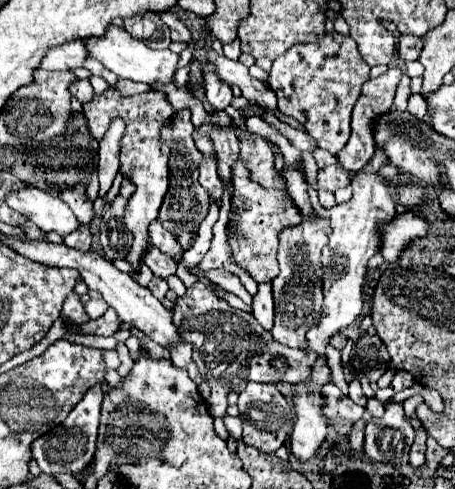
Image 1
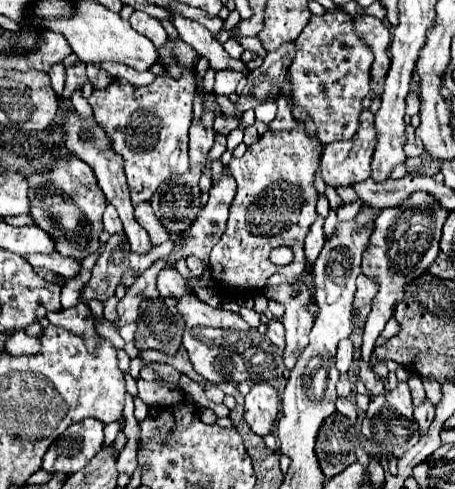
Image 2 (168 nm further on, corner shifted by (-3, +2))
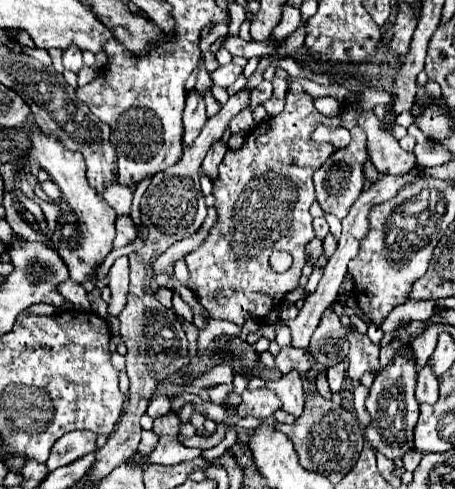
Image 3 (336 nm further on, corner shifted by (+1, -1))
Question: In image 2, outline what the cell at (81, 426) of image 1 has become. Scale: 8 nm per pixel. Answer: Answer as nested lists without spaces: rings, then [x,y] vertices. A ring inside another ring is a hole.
[[[85,419],[65,429],[65,433],[51,443],[43,457],[43,469],[49,473],[75,473],[83,469],[89,459],[103,447],[103,423]]]

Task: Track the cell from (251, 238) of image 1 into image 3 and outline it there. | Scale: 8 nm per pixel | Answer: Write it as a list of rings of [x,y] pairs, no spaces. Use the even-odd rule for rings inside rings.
[[[289,82],[287,104],[285,104],[283,112],[281,112],[279,116],[271,118],[271,120],[265,120],[265,122],[257,124],[257,126],[247,134],[245,144],[243,144],[239,150],[229,150],[229,152],[225,154],[223,162],[219,164],[217,184],[213,186],[215,208],[217,208],[217,214],[219,214],[217,224],[211,228],[211,232],[209,232],[205,244],[203,244],[199,250],[195,250],[195,252],[191,252],[191,254],[185,256],[185,262],[187,262],[187,266],[189,266],[189,274],[191,274],[189,286],[191,286],[191,290],[195,292],[195,296],[199,298],[199,302],[201,302],[201,306],[203,306],[203,310],[205,310],[205,316],[209,316],[209,318],[221,318],[221,320],[231,320],[231,322],[237,322],[237,324],[243,324],[243,320],[247,318],[247,314],[253,314],[253,316],[257,316],[257,318],[263,318],[273,306],[277,306],[277,304],[283,300],[283,296],[285,296],[287,292],[291,292],[293,288],[299,286],[299,276],[301,276],[301,270],[303,270],[303,266],[305,266],[303,248],[305,248],[305,244],[315,236],[315,234],[313,234],[313,228],[311,228],[313,216],[311,216],[311,212],[309,212],[311,204],[315,202],[313,174],[317,172],[317,168],[321,168],[321,164],[325,162],[325,158],[329,158],[331,152],[335,152],[335,148],[333,148],[331,144],[319,144],[319,142],[315,142],[315,140],[311,138],[311,134],[313,134],[313,130],[315,130],[317,124],[327,124],[327,122],[339,122],[339,126],[341,126],[341,118],[339,118],[339,116],[337,116],[337,118],[325,118],[323,114],[319,114],[319,112],[313,108],[313,98],[307,96],[297,82]],[[275,248],[283,248],[283,250],[291,252],[291,256],[293,256],[293,266],[291,266],[285,274],[277,274],[277,272],[273,272],[271,266],[269,266],[269,254],[271,254],[271,250],[275,250]]]

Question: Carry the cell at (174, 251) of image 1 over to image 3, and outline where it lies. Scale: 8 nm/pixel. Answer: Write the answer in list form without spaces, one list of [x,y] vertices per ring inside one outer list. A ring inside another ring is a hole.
[[[107,186],[107,194],[103,194],[107,204],[117,212],[117,216],[131,216],[131,198],[133,192],[125,186]]]

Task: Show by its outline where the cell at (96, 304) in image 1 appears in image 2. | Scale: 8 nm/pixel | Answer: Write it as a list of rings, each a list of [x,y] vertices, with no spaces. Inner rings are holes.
[[[69,281],[69,283],[63,287],[61,305],[63,305],[65,309],[73,307],[73,305],[79,301],[79,289],[81,289],[81,283],[77,283],[77,281]]]

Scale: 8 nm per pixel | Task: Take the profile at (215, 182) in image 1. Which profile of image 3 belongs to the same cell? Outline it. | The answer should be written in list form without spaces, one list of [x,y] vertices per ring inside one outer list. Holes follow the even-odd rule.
[[[191,94],[187,96],[187,106],[183,112],[183,126],[185,126],[185,144],[191,146],[193,140],[201,134],[201,128],[207,122],[207,112],[205,112],[205,104],[201,100],[199,94]]]

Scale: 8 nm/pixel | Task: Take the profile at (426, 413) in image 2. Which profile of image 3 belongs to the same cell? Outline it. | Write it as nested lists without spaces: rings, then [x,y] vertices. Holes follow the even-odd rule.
[[[427,366],[419,372],[415,400],[417,400],[417,404],[435,404],[439,400],[439,382]]]

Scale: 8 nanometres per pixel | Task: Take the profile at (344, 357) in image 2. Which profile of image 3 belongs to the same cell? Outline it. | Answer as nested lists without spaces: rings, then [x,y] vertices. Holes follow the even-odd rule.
[[[339,362],[339,364],[335,364],[327,370],[327,382],[329,382],[329,388],[333,392],[343,390],[343,384],[345,384],[345,366],[343,366],[343,362]]]

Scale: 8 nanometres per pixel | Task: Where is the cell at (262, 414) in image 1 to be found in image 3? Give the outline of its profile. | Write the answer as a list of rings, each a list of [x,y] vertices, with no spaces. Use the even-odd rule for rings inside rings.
[[[267,388],[255,390],[255,392],[243,392],[243,402],[237,408],[237,414],[243,416],[255,416],[255,418],[267,418],[271,416],[277,408],[281,408],[281,402],[275,398],[273,392]]]

